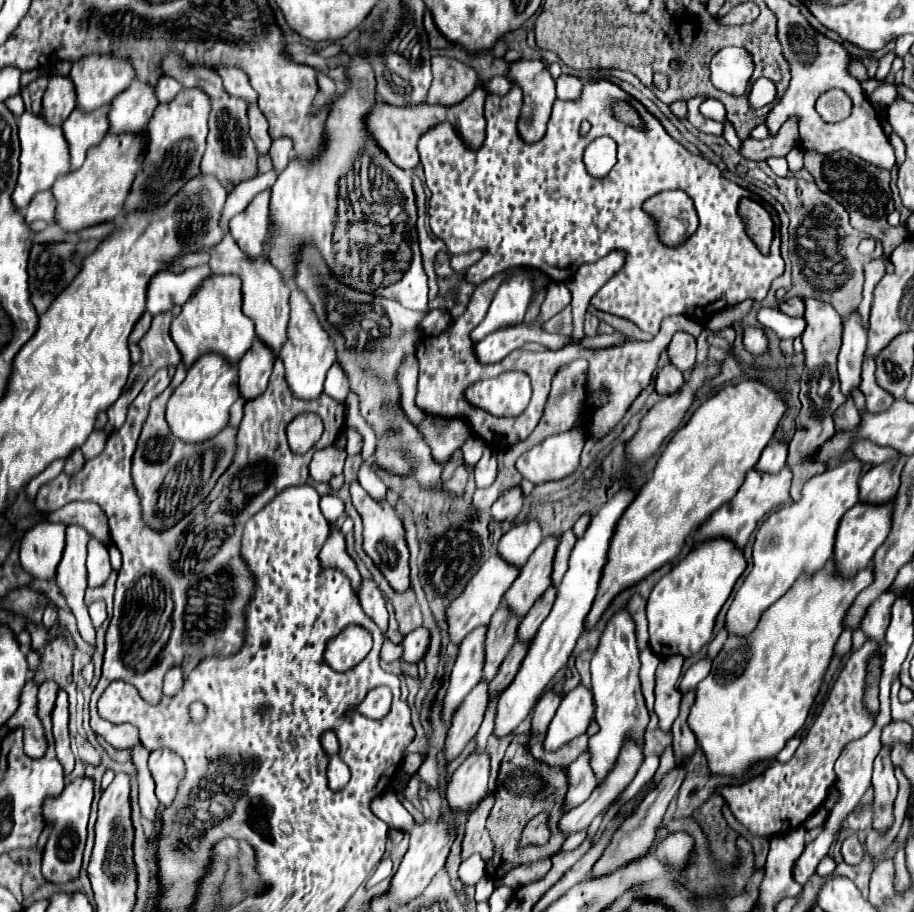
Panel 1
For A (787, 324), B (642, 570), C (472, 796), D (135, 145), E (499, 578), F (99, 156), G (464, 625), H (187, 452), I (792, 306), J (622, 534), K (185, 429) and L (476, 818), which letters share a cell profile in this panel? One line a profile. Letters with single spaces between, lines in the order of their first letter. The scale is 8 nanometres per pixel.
A
B J
C
D F
E G
H
I
K
L

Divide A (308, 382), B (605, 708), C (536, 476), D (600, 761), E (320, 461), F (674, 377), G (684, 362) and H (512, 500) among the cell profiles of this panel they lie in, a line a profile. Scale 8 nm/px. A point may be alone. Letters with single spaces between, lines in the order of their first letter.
A
B D
C
E
F
G
H

